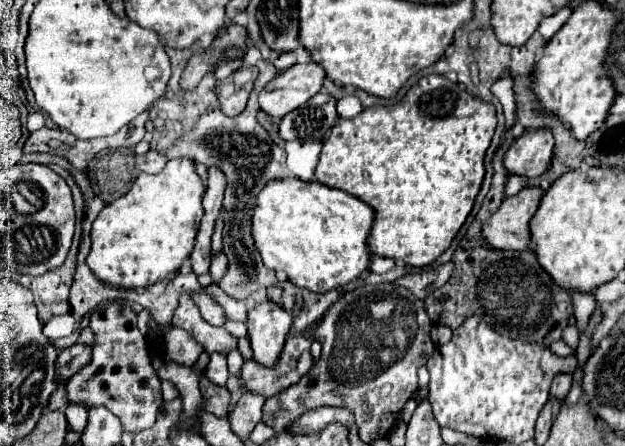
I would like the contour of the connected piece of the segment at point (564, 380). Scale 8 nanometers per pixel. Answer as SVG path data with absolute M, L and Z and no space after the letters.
M557 374L551 382L549 396L557 398L557 400L565 400L569 390L571 390L571 374Z

